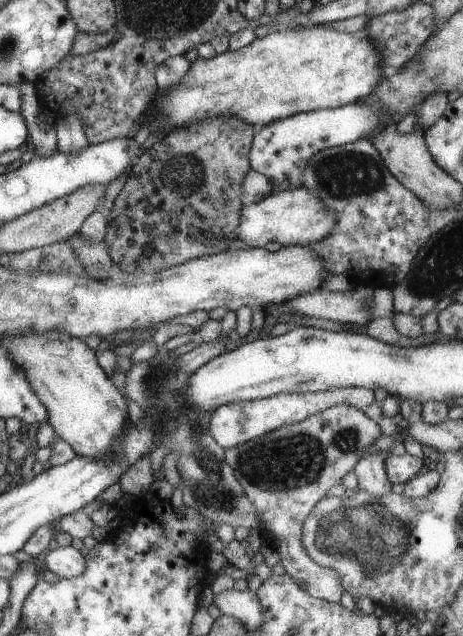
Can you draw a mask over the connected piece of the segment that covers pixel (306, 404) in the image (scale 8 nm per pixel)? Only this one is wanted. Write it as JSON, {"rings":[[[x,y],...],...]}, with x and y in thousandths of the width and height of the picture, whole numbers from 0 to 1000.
{"rings":[[[721,608],[702,615],[600,618],[562,629],[503,632],[464,642],[449,660],[449,679],[462,695],[469,695],[482,706],[492,706],[590,678],[603,670],[648,664],[674,651],[687,651],[730,635],[786,646],[806,629],[810,629],[806,616],[786,608]]]}

